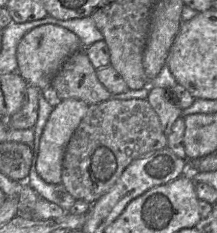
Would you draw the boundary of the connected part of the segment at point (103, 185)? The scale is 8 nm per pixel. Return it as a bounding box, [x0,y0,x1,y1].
[61,99,167,203]

